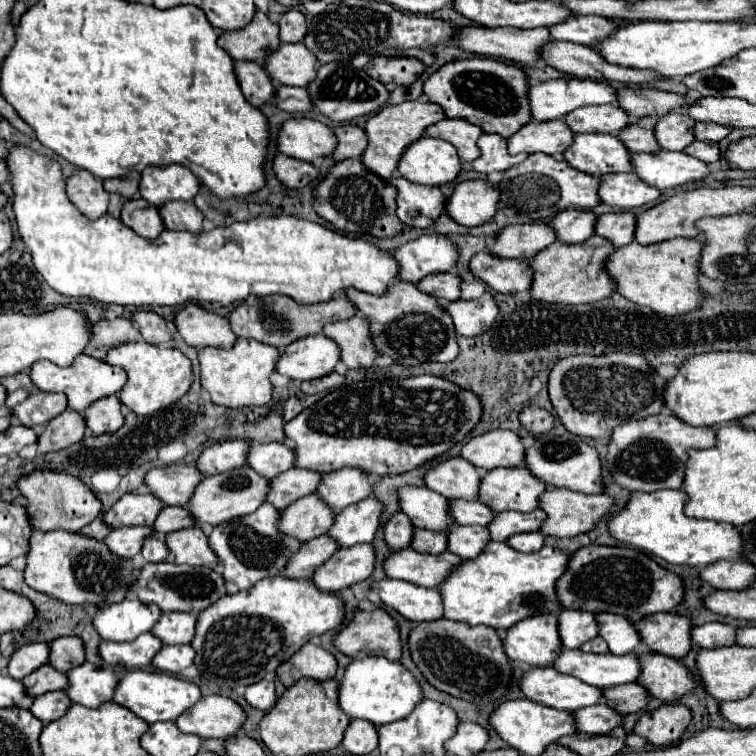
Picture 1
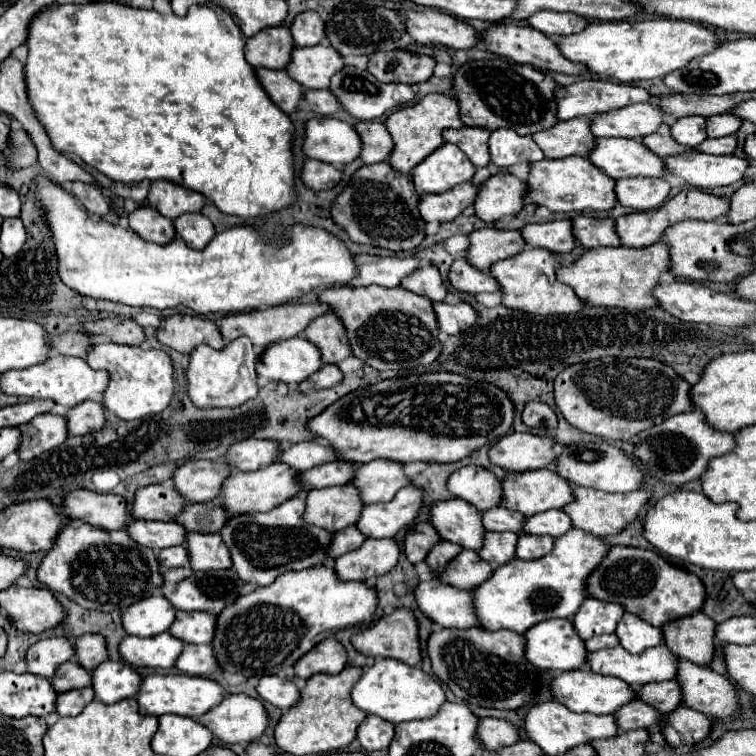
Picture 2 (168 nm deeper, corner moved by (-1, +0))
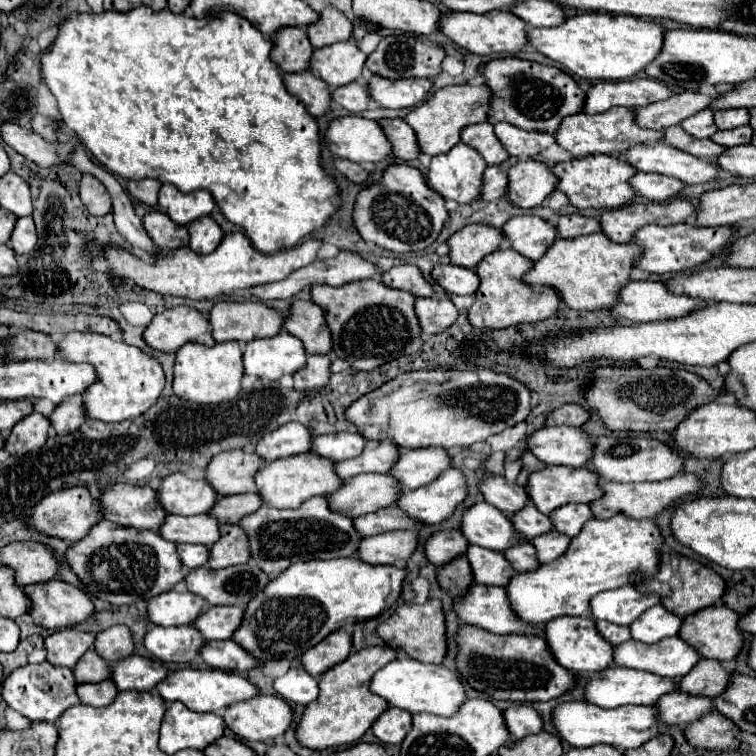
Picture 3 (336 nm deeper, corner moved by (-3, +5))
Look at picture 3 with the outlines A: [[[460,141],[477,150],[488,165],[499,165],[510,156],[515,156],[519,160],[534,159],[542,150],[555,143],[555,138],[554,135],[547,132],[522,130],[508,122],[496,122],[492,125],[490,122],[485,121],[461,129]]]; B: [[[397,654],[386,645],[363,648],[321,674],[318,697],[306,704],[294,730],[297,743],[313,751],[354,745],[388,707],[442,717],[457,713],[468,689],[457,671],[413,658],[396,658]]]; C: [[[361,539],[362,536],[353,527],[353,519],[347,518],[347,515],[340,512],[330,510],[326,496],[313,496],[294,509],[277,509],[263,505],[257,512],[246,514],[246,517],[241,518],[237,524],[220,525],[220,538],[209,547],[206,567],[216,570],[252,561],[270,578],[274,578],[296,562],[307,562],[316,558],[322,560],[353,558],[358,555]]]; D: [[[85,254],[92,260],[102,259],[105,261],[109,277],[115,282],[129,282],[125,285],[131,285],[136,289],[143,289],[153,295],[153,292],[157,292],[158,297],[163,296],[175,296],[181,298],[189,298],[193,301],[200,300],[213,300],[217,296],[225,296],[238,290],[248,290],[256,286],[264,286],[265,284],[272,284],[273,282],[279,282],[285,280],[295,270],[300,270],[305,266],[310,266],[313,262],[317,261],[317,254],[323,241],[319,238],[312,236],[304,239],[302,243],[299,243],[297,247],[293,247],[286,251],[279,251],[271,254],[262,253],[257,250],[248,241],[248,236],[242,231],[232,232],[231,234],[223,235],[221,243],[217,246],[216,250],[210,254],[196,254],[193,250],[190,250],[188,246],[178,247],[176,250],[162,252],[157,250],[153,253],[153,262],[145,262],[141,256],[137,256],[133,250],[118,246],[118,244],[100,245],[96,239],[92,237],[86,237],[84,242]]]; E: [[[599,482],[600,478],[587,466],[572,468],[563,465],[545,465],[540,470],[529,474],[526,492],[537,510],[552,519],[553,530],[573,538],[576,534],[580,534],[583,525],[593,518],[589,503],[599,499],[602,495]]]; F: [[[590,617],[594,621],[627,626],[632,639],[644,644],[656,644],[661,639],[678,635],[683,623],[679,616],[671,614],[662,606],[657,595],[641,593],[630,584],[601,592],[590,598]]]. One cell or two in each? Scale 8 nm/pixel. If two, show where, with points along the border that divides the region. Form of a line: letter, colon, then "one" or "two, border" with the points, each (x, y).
A: two, border (494, 125), (494, 135), (510, 155)
B: two, border (395, 657), (380, 667), (367, 682), (367, 687), (373, 693), (382, 697), (389, 706)
C: two, border (235, 524), (246, 535), (250, 560)
D: one
E: two, border (588, 503), (570, 502), (559, 505), (548, 515)
F: two, border (659, 603), (646, 609), (627, 626)

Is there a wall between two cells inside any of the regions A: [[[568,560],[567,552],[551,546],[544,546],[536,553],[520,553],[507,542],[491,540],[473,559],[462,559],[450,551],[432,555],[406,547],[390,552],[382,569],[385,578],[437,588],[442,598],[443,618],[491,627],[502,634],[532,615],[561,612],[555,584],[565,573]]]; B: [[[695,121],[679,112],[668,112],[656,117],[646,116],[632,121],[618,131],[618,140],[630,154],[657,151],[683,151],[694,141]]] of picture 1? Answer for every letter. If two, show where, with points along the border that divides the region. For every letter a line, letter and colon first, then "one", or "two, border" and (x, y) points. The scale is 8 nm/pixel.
A: two, border (463, 560), (443, 578), (437, 585), (437, 588)
B: two, border (658, 117), (653, 128), (653, 136), (661, 149)

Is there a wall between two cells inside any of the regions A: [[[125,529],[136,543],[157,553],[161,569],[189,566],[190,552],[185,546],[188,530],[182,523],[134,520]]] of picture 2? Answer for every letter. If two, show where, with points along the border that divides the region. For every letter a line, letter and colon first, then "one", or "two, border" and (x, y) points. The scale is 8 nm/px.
A: two, border (184, 545), (166, 546), (157, 553)

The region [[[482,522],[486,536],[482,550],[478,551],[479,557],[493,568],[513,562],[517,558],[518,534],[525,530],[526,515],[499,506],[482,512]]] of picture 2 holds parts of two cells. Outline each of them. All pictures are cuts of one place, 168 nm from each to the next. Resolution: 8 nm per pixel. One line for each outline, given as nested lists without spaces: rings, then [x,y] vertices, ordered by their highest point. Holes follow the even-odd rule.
[[[499,506],[482,512],[482,522],[486,532],[522,534],[522,531],[525,530],[526,515],[520,511]]]
[[[486,532],[483,548],[478,551],[479,557],[488,561],[493,568],[503,566],[517,558],[518,534],[511,532]]]

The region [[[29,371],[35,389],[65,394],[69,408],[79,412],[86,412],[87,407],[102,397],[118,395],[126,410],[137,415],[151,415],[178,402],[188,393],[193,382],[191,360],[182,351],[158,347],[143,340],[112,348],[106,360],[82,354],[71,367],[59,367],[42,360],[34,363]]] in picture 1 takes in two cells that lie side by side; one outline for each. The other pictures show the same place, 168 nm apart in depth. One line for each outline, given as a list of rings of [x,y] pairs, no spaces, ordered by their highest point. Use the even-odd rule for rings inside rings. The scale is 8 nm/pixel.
[[[143,340],[136,343],[129,342],[112,348],[106,361],[110,365],[117,365],[126,370],[127,383],[118,396],[126,410],[132,410],[137,415],[151,415],[173,405],[186,395],[192,386],[191,360],[177,348],[158,347]]]
[[[85,354],[77,357],[71,367],[59,367],[48,360],[42,360],[34,363],[29,371],[30,378],[35,383],[35,389],[65,394],[69,408],[79,412],[86,412],[87,407],[102,397],[120,394],[128,379],[126,370],[122,367],[110,365],[106,360]]]

